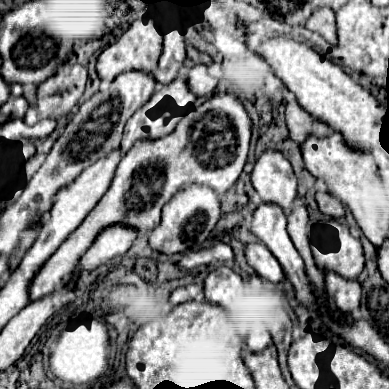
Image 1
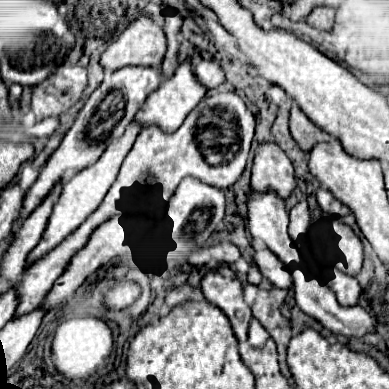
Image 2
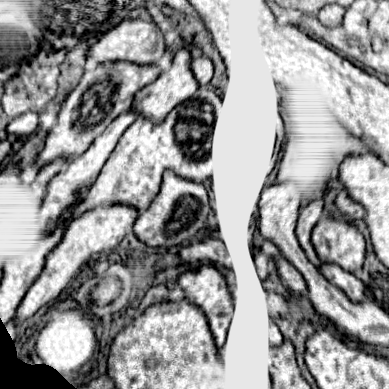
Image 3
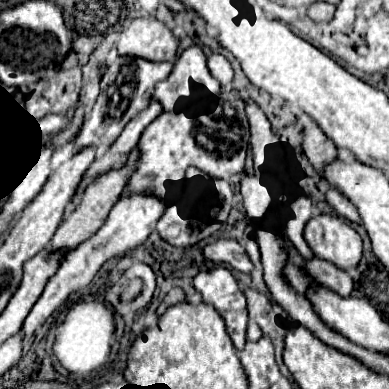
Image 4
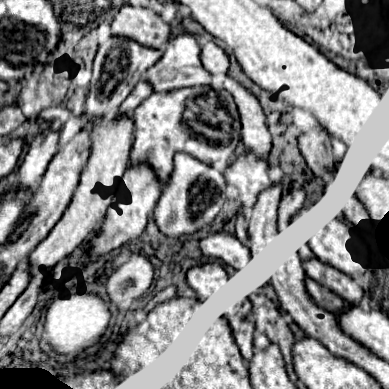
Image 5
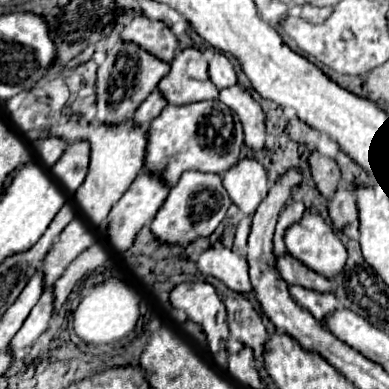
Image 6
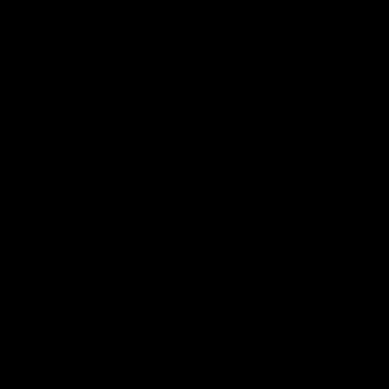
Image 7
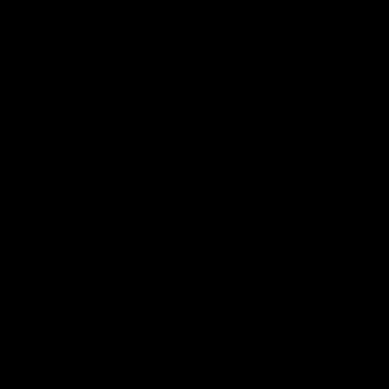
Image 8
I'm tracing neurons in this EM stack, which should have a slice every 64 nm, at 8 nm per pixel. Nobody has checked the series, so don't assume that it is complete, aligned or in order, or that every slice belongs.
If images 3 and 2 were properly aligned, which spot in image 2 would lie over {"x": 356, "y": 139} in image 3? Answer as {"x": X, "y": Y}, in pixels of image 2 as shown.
{"x": 327, "y": 137}

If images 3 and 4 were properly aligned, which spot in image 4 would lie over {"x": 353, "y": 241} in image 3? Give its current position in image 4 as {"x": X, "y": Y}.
{"x": 350, "y": 241}

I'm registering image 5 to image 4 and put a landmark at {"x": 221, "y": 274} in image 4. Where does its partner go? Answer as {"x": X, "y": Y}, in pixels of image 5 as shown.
{"x": 215, "y": 268}

